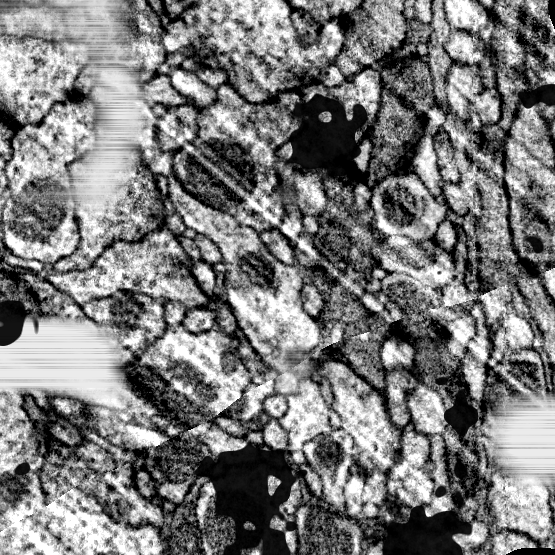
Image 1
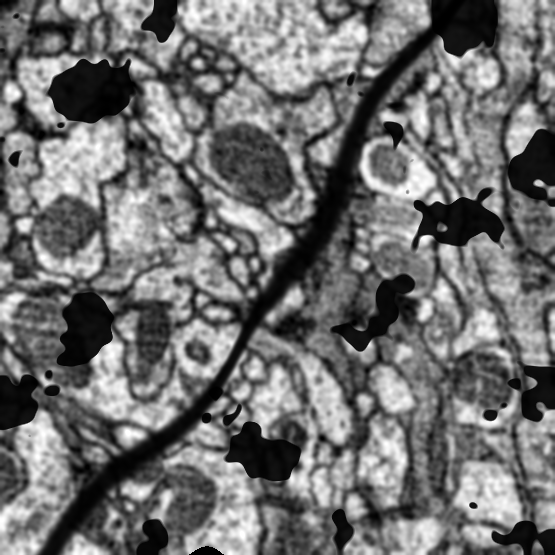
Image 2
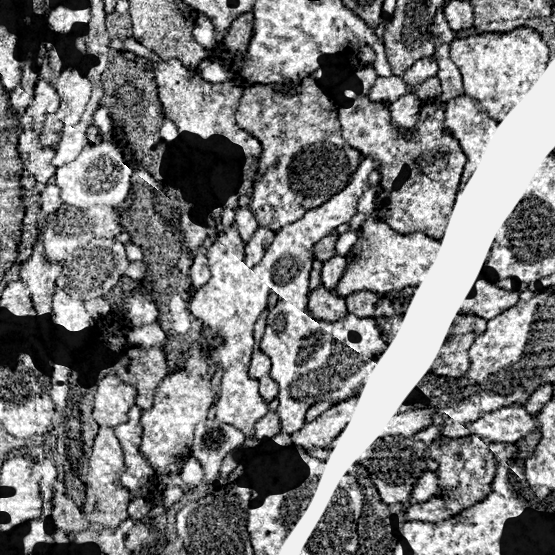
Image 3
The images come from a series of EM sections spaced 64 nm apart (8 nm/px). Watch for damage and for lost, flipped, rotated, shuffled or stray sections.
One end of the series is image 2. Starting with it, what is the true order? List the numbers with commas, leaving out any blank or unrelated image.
2, 1, 3

